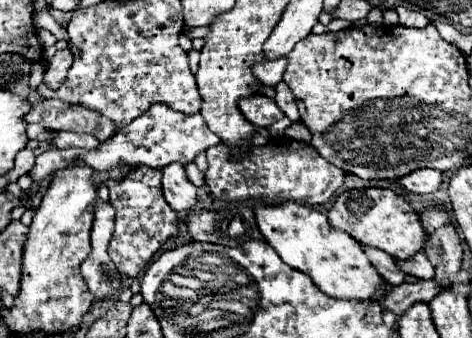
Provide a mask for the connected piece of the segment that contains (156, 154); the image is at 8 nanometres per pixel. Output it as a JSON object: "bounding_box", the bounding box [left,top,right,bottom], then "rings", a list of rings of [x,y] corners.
{"bounding_box":[28,103,220,181],"rings":[[[154,103],[144,115],[136,117],[130,125],[116,131],[116,135],[104,143],[98,145],[98,149],[86,151],[86,149],[48,149],[42,155],[36,157],[34,167],[28,171],[28,177],[32,181],[42,181],[46,175],[52,175],[58,169],[64,169],[66,163],[72,163],[74,159],[82,159],[86,165],[90,165],[96,171],[110,171],[110,169],[124,169],[124,167],[138,167],[148,165],[152,169],[164,169],[170,163],[188,165],[194,161],[194,157],[202,151],[206,151],[212,145],[218,145],[220,137],[212,133],[202,115],[184,115],[178,111],[172,111],[164,103]]]}

